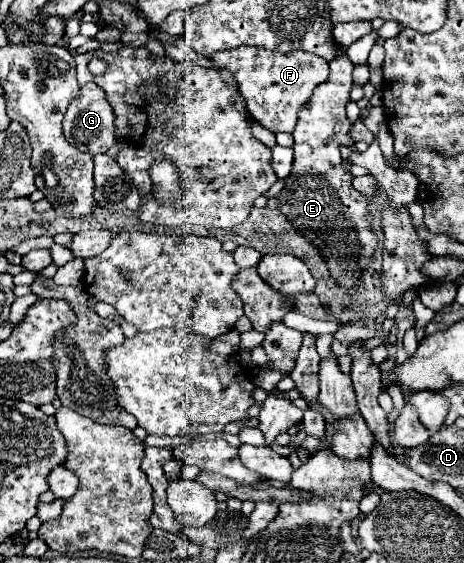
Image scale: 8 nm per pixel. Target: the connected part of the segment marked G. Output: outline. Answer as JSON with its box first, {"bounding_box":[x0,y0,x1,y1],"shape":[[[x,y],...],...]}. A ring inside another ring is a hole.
{"bounding_box":[64,83,116,155],"shape":[[[86,83],[80,93],[72,99],[66,115],[64,115],[64,137],[70,145],[76,149],[98,155],[106,153],[114,143],[116,143],[116,125],[114,125],[114,111],[102,93],[102,89],[94,83]]]}

